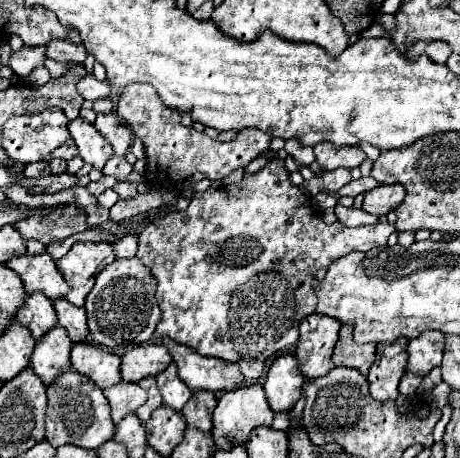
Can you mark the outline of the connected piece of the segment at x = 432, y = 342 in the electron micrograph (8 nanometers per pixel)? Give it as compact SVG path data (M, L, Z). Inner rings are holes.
M422 333L408 343L408 371L418 375L428 375L432 367L440 365L444 355L444 335L442 333Z

